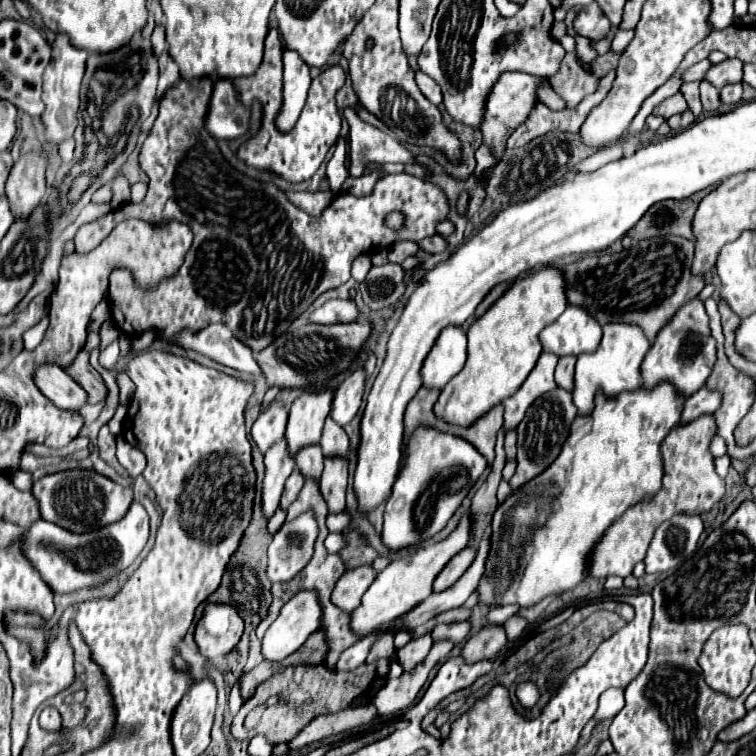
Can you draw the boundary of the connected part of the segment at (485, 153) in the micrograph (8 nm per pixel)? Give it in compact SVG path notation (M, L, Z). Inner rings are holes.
M484 144L476 151L476 161L478 161L478 165L476 165L476 171L474 171L474 173L476 173L478 179L482 179L482 173L496 163L496 159L494 159L492 153L490 153L490 149Z

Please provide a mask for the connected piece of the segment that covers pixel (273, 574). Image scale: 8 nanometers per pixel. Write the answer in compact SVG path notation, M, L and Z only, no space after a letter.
M304 513L294 521L286 521L268 547L266 575L272 583L290 581L304 569L314 551L318 527L312 513Z

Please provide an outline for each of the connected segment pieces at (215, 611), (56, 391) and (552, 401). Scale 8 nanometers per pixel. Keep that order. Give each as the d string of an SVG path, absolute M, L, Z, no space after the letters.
M208 603L194 629L194 641L206 659L230 653L244 631L244 621L230 605Z
M46 365L34 373L38 389L58 407L80 411L88 403L88 393L60 367Z
M562 387L548 391L546 395L542 395L540 399L536 399L530 405L524 419L516 427L516 435L518 435L516 461L518 461L518 467L516 467L514 477L510 479L512 489L518 489L522 483L526 483L526 479L532 479L534 475L540 475L558 457L564 441L570 435L570 425L574 419L576 419L576 407L572 405L572 395L570 395L570 391L566 391Z

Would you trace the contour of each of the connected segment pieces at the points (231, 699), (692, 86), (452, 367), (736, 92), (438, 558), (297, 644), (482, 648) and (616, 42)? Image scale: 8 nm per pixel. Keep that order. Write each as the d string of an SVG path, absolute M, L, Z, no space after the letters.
M238 683L234 685L234 689L232 689L232 693L228 695L228 709L230 709L230 713L232 715L236 715L238 713L238 709L242 707L242 697L240 697L240 691L238 691Z
M690 81L690 83L684 83L680 87L680 91L684 93L684 99L688 101L688 107L690 111L698 117L702 113L702 101L700 101L700 95L698 95L698 85L700 81Z
M454 325L442 329L420 369L422 387L442 389L462 369L464 361L466 361L466 333Z
M732 83L720 89L720 99L726 105L736 105L742 101L742 83Z
M468 515L460 521L460 525L454 529L454 533L446 541L440 541L428 547L420 547L416 553L404 559L396 559L384 571L380 571L374 583L370 585L370 589L364 593L360 607L356 607L350 613L351 629L354 633L360 636L370 635L382 623L388 623L400 617L402 613L410 611L410 607L426 599L432 593L434 577L442 571L446 561L450 561L458 551L466 547L466 539L468 539Z
M298 591L282 607L276 621L264 633L264 639L262 639L262 655L264 655L264 659L266 661L282 661L286 655L292 655L294 651L298 651L302 647L304 639L310 633L314 633L316 629L320 629L320 617L322 617L322 609L318 605L316 591Z
M488 627L482 629L480 633L468 637L468 641L464 643L460 657L466 663L476 663L482 659L492 659L506 643L506 633L504 627Z
M618 29L614 39L612 39L612 51L624 51L624 47L634 39L634 31L628 29Z

